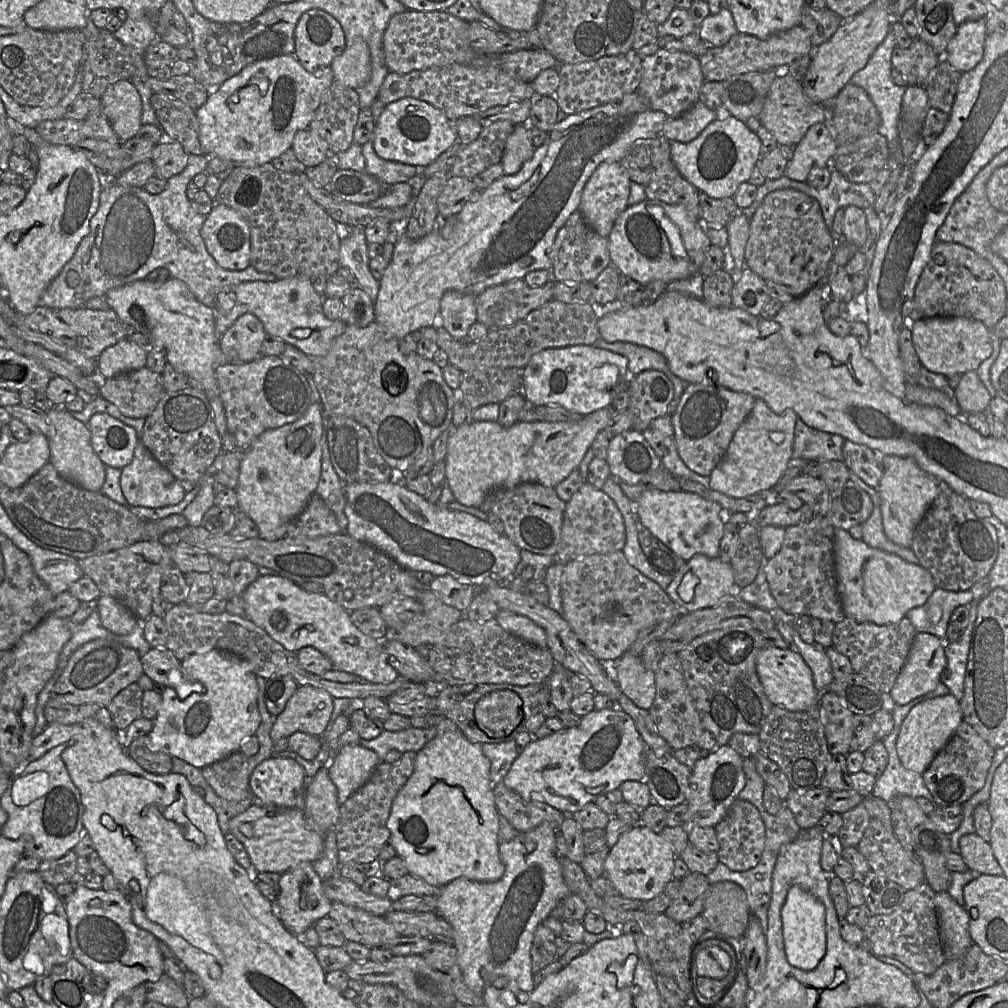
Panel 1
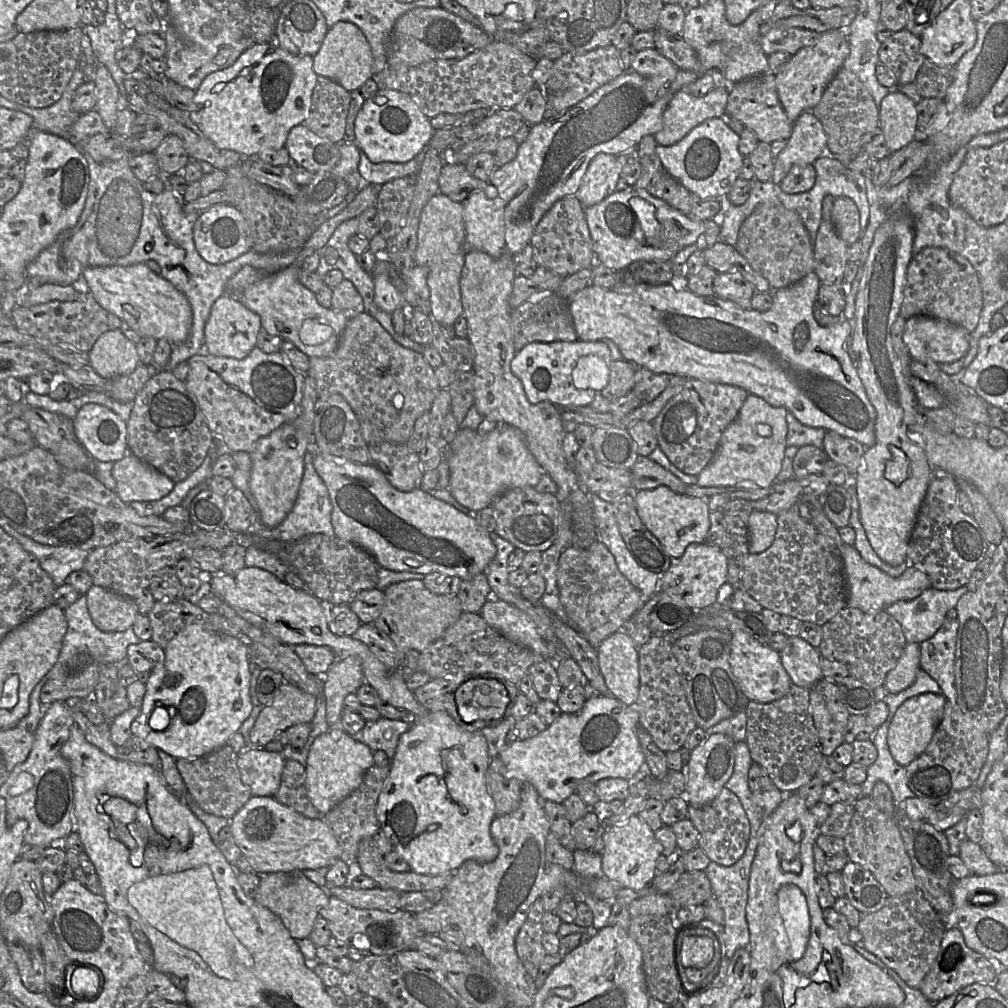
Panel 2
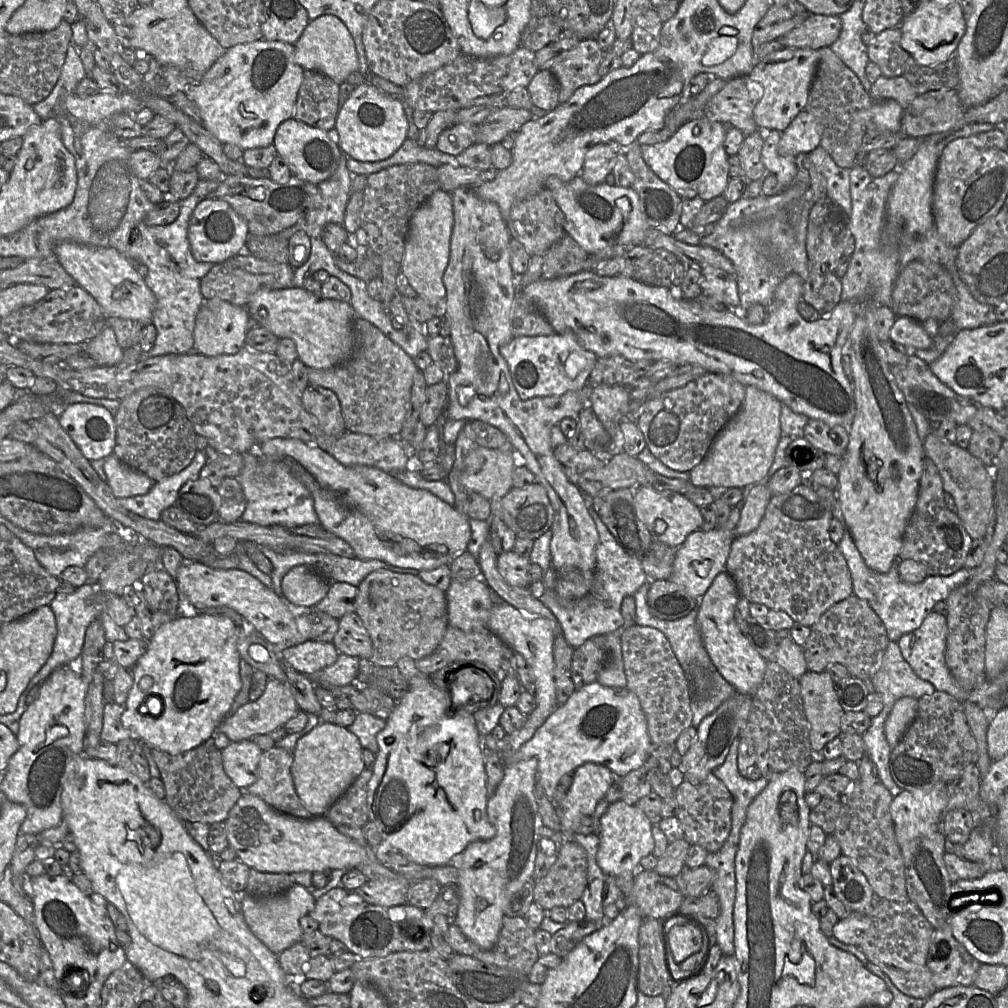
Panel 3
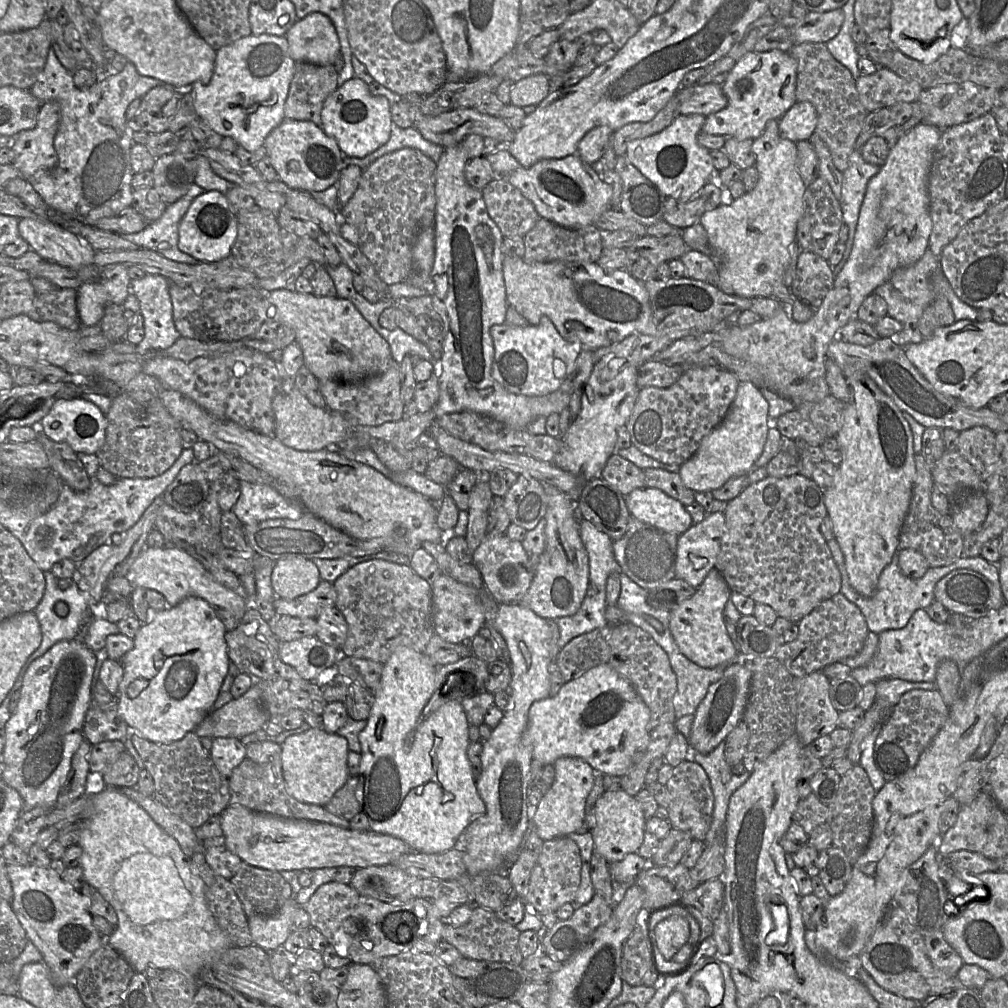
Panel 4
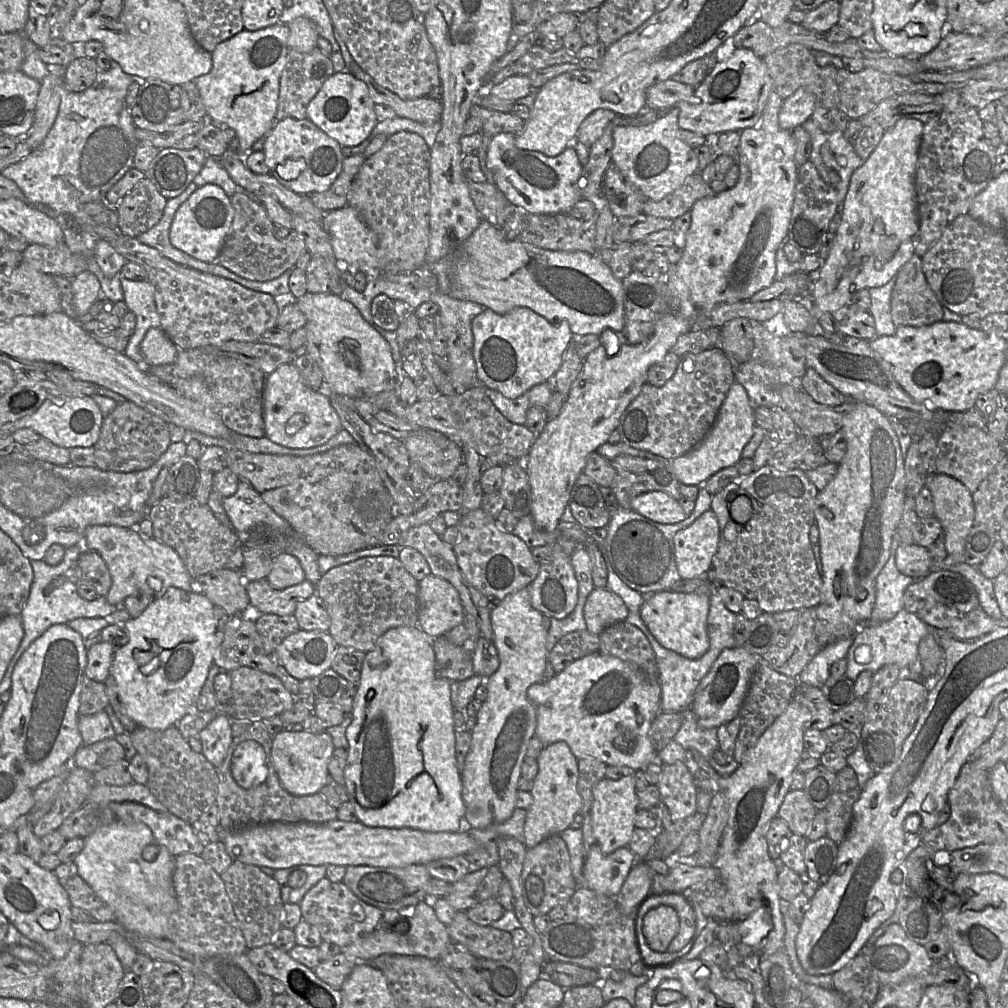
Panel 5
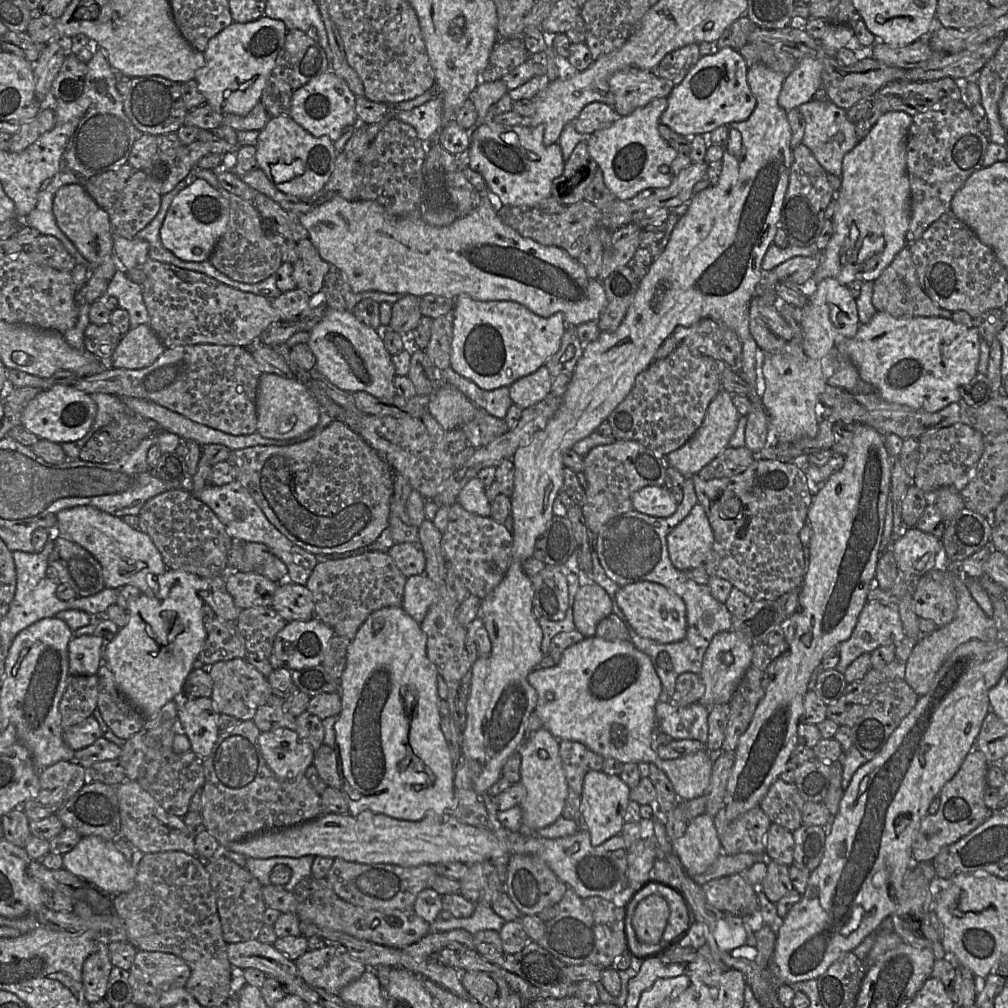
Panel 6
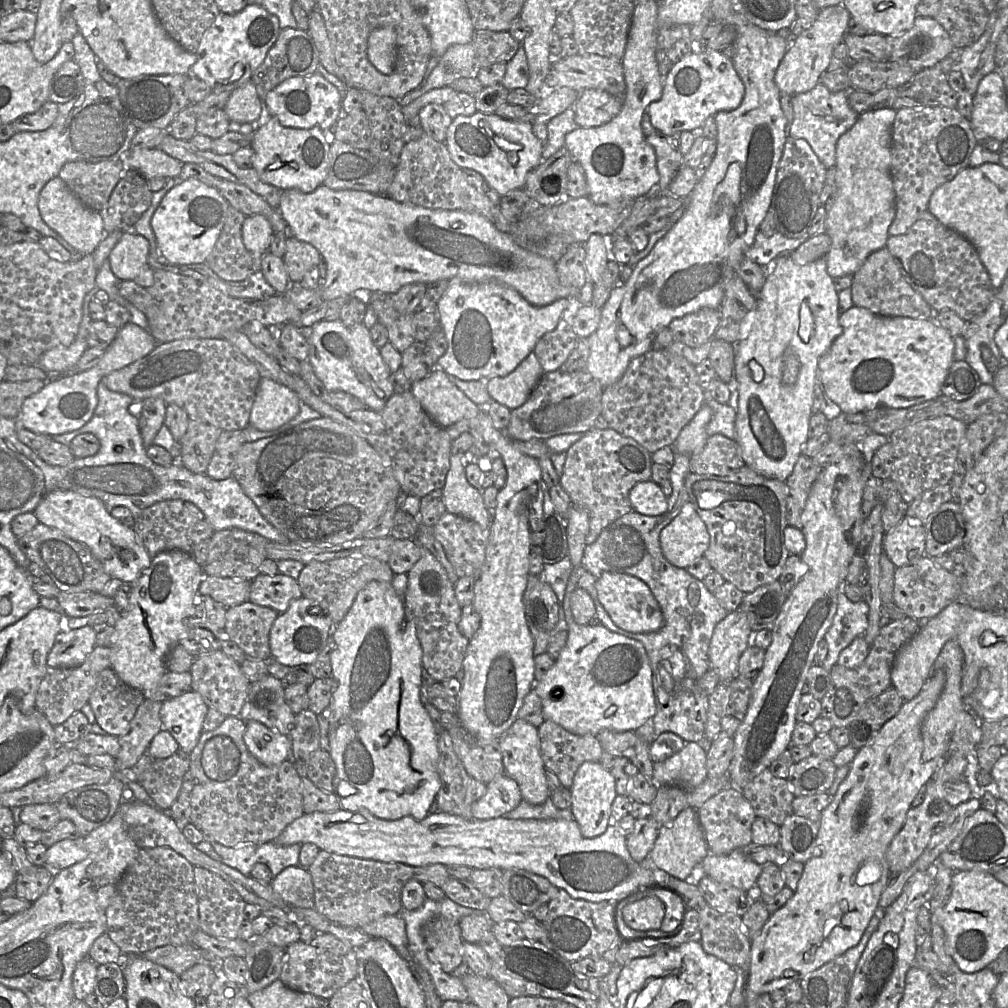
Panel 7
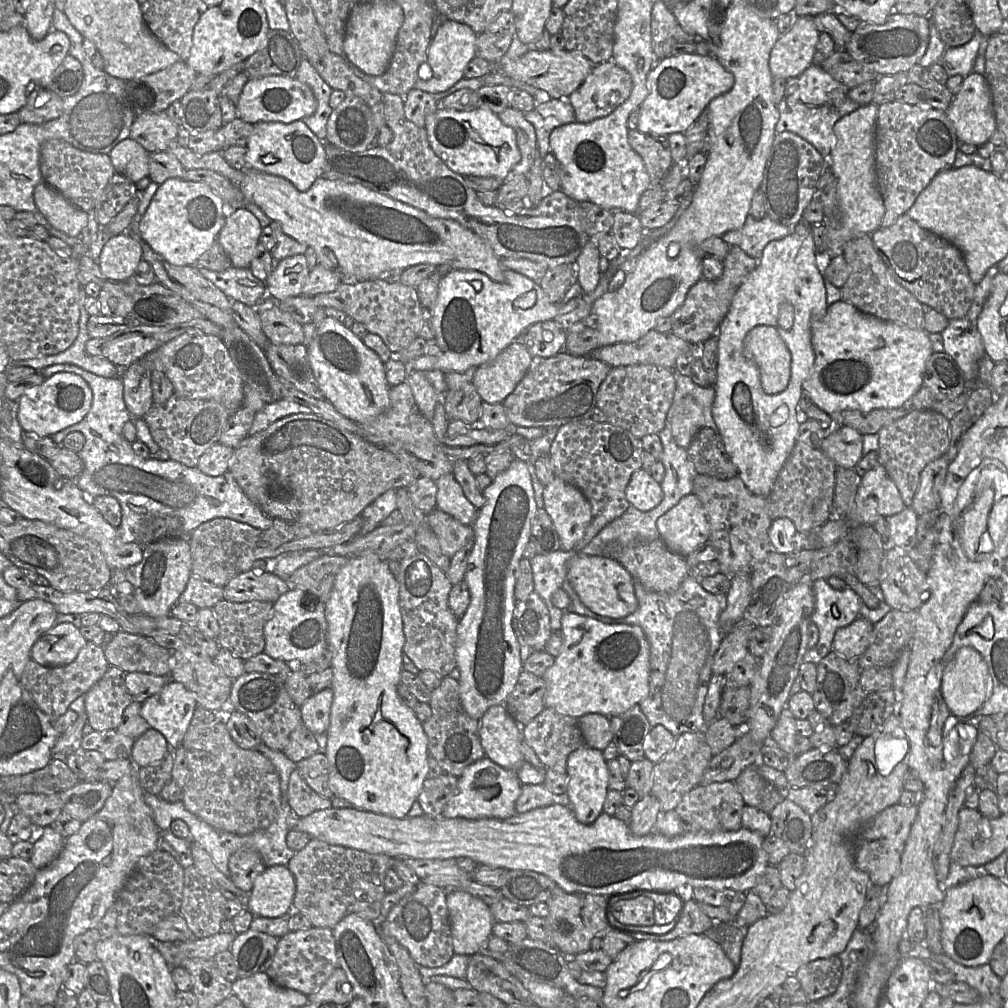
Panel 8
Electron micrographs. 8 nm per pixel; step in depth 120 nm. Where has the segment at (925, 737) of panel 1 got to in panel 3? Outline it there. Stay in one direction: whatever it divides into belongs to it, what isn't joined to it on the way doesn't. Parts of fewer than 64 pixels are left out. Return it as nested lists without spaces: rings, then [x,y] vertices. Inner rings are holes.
[[[903,697],[898,699],[890,711],[884,726],[885,737],[890,748],[895,747],[916,718],[918,699]]]

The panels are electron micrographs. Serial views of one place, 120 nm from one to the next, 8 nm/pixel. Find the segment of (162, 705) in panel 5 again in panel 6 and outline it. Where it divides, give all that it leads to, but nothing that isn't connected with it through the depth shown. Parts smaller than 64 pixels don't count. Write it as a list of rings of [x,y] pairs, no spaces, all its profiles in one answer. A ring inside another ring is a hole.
[[[167,569],[158,575],[157,581],[159,584],[157,596],[150,597],[141,593],[129,601],[126,609],[129,620],[109,642],[104,660],[104,664],[114,675],[118,690],[145,718],[154,717],[167,702],[178,699],[207,637],[203,618],[205,603],[200,595],[202,577],[182,570]]]

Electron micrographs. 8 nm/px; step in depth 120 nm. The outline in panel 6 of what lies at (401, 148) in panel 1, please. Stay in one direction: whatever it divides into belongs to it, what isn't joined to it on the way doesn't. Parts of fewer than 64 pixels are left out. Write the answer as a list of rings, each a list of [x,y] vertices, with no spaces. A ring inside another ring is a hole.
[[[326,72],[294,92],[288,116],[313,136],[328,136],[335,142],[344,130],[358,123],[355,99],[356,95],[342,78],[333,72]]]

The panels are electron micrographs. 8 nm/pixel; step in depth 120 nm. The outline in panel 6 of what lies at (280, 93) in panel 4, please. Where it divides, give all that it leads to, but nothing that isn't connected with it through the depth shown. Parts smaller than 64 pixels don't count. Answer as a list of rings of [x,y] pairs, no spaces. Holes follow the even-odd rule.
[[[264,15],[248,23],[233,22],[211,38],[203,53],[205,65],[194,77],[206,103],[222,115],[247,115],[261,101],[288,30],[281,20]]]

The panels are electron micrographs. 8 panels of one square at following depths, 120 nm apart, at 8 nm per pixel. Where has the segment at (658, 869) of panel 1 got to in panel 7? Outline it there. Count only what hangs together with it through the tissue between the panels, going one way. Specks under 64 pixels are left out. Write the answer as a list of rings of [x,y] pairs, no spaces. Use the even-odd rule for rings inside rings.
[[[586,761],[576,771],[570,788],[571,811],[582,835],[594,838],[603,834],[611,821],[612,803],[618,795],[615,788],[615,778],[600,762]]]

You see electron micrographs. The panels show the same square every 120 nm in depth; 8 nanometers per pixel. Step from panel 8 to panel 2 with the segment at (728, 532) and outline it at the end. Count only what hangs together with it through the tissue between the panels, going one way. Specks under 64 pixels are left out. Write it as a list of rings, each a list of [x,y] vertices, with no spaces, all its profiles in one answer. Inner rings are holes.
[[[802,493],[794,504],[777,515],[777,531],[771,546],[759,554],[749,554],[741,572],[741,587],[764,608],[802,622],[820,626],[833,618],[846,605],[846,587],[841,549],[843,542],[838,528],[826,516],[818,498]]]

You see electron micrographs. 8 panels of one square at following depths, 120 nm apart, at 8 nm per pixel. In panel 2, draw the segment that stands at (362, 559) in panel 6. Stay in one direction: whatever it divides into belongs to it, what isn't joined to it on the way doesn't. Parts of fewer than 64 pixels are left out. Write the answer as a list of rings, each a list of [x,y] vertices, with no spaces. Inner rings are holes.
[[[406,580],[386,587],[384,605],[373,626],[386,636],[400,652],[423,652],[448,629],[461,615],[457,596],[432,593],[421,580]]]

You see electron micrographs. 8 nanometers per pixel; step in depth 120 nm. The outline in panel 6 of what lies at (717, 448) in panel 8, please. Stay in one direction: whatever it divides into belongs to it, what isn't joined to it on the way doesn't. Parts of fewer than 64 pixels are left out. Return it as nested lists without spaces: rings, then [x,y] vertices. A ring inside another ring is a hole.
[[[729,445],[705,465],[697,475],[703,480],[732,477],[744,472],[753,461],[754,454],[746,445],[742,447]]]

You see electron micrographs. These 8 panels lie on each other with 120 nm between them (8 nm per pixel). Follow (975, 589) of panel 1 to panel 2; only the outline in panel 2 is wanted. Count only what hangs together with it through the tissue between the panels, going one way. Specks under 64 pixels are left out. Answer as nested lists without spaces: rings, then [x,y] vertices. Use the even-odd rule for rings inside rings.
[[[985,554],[984,559],[973,571],[965,586],[955,590],[938,590],[932,586],[912,600],[897,601],[889,605],[884,611],[890,614],[901,626],[908,643],[921,643],[931,638],[943,625],[946,612],[954,609],[959,599],[967,592],[974,591],[983,581],[990,567],[990,559]]]

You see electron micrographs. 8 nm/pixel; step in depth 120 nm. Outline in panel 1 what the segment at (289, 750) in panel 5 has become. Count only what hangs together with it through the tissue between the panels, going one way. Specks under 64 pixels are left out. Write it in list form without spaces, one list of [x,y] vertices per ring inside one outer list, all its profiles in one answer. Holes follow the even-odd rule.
[[[358,744],[342,746],[332,754],[327,769],[331,780],[337,788],[338,802],[340,805],[369,780],[380,762],[380,758],[373,750],[367,749]]]

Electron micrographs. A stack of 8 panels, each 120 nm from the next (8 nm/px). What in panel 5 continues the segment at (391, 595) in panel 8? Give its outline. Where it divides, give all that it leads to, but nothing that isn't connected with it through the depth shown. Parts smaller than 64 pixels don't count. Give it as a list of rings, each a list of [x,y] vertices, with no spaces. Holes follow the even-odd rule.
[[[402,626],[388,630],[382,635],[375,648],[366,653],[361,669],[357,693],[351,713],[352,721],[346,730],[348,740],[347,765],[344,770],[344,786],[349,795],[358,822],[369,827],[412,828],[426,832],[457,832],[461,819],[465,818],[466,806],[462,797],[462,779],[458,770],[455,751],[454,707],[451,701],[450,680],[436,674],[435,654],[431,639],[418,627]]]

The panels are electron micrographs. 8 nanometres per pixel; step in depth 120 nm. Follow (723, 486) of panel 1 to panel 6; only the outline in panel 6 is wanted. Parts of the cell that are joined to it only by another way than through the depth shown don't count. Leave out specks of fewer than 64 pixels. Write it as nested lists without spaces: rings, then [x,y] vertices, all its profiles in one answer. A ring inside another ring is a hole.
[[[721,389],[709,404],[704,420],[695,434],[682,447],[666,456],[668,467],[675,468],[685,477],[698,474],[705,465],[729,446],[739,416],[740,414],[732,400],[732,394]]]

